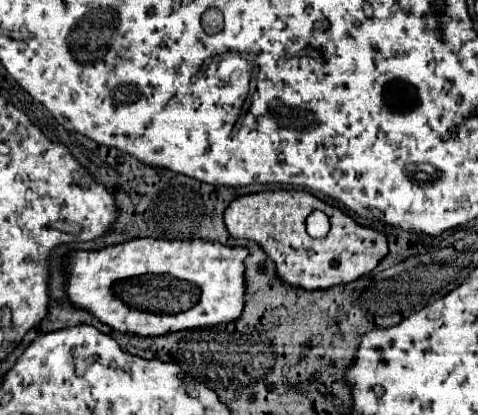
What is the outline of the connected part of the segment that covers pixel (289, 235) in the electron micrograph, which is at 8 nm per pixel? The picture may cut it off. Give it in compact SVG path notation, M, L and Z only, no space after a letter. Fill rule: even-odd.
M273 190L239 196L225 210L225 226L233 238L257 242L263 252L271 256L279 278L285 284L305 290L323 290L335 284L353 282L359 276L369 274L387 254L385 234L359 226L337 206L301 190ZM313 208L323 210L331 218L331 232L327 238L315 240L305 232L305 218Z

